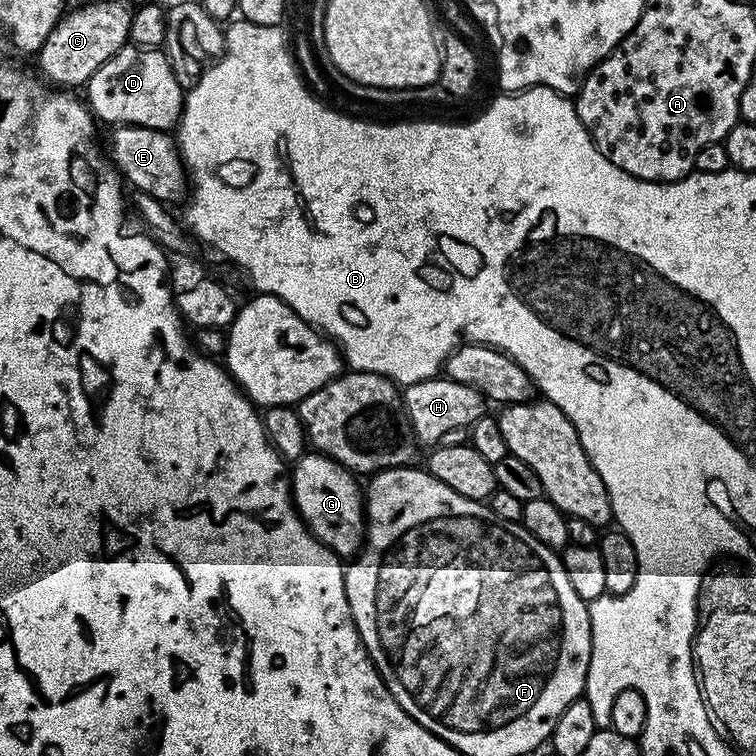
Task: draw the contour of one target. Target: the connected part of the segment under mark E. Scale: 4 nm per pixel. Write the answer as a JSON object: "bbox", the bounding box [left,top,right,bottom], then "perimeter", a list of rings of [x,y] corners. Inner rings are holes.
{"bbox":[110,124,190,201],"perimeter":[[[122,124],[111,129],[112,152],[110,159],[117,172],[125,181],[133,185],[135,191],[150,194],[155,200],[183,201],[190,192],[190,177],[180,159],[180,149],[168,132],[159,132],[153,128],[143,128],[133,124]]]}

